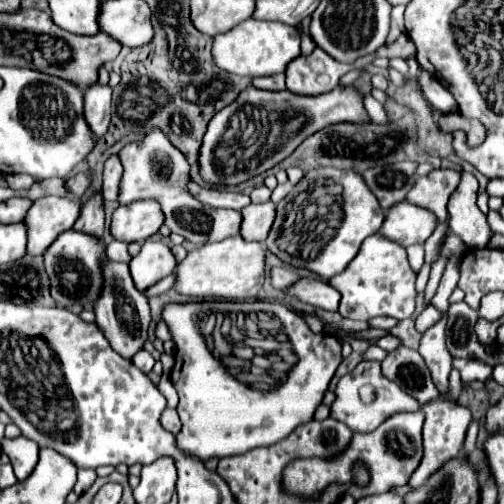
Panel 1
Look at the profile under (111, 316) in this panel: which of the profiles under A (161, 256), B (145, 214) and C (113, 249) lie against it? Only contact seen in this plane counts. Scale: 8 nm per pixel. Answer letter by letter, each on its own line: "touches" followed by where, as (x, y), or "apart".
A: touches (133, 280)
B: apart
C: touches (116, 260)

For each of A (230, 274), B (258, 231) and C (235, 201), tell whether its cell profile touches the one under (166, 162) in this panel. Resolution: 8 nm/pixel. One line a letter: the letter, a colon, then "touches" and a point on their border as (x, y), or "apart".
A: touches (216, 241)
B: touches (241, 221)
C: touches (206, 203)

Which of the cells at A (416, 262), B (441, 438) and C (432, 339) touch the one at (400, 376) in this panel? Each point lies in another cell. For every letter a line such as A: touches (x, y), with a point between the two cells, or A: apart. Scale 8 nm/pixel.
A: apart
B: touches (429, 400)
C: touches (429, 372)

